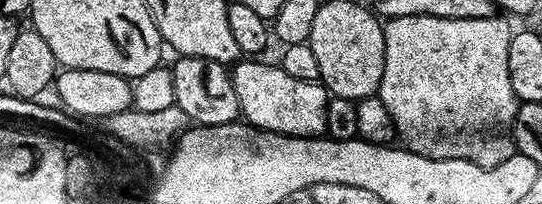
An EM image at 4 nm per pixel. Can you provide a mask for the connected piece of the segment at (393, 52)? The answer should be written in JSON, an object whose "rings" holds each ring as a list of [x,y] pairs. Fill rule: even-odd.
{"rings":[[[399,17],[390,19],[384,24],[385,28],[385,64],[383,77],[378,85],[376,94],[387,105],[387,113],[391,113],[393,130],[398,140],[405,142],[404,146],[412,151],[414,156],[425,155],[430,159],[462,159],[471,161],[474,167],[498,167],[507,157],[515,154],[515,144],[512,137],[513,121],[517,118],[519,100],[511,89],[511,73],[507,73],[507,49],[511,45],[514,28],[509,27],[508,18],[480,19],[479,21],[447,21],[443,17]]]}

